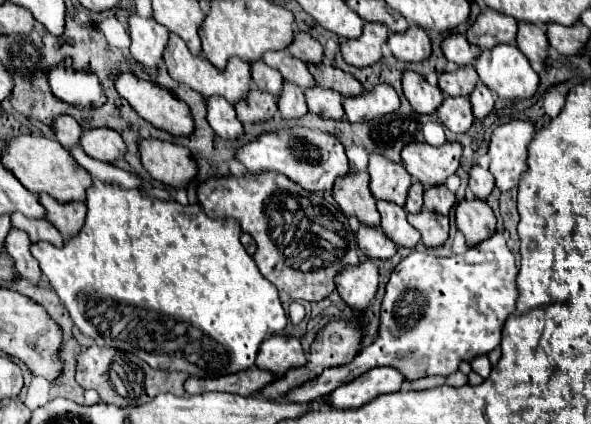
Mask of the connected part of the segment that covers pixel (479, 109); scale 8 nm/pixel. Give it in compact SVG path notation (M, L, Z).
M478 83L474 87L474 91L470 93L470 103L472 103L472 113L476 119L484 119L492 109L494 109L494 99L490 89L486 89L486 85Z

